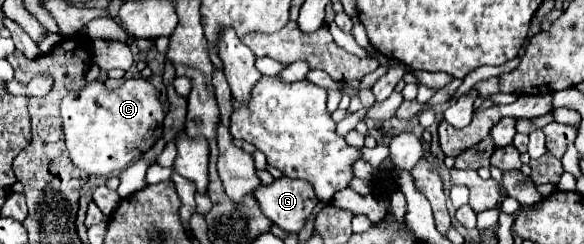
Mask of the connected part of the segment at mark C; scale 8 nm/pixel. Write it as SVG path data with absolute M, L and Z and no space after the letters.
M127 79L119 89L107 89L101 81L85 85L81 91L69 93L61 103L65 143L75 167L89 175L113 175L129 167L135 159L147 153L163 133L163 105L155 95L155 87L147 79Z

